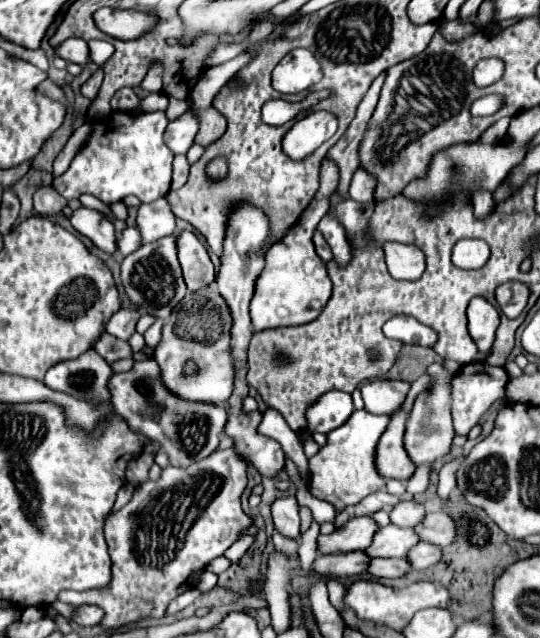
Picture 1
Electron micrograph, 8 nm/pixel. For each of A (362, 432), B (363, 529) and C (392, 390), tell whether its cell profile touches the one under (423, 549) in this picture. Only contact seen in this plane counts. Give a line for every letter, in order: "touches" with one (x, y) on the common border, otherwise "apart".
A: apart
B: apart
C: apart

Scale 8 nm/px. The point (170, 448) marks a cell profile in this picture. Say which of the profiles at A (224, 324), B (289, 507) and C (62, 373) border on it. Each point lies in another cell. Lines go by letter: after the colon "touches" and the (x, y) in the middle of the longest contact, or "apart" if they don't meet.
A: touches (174, 395)
B: apart
C: touches (107, 386)

